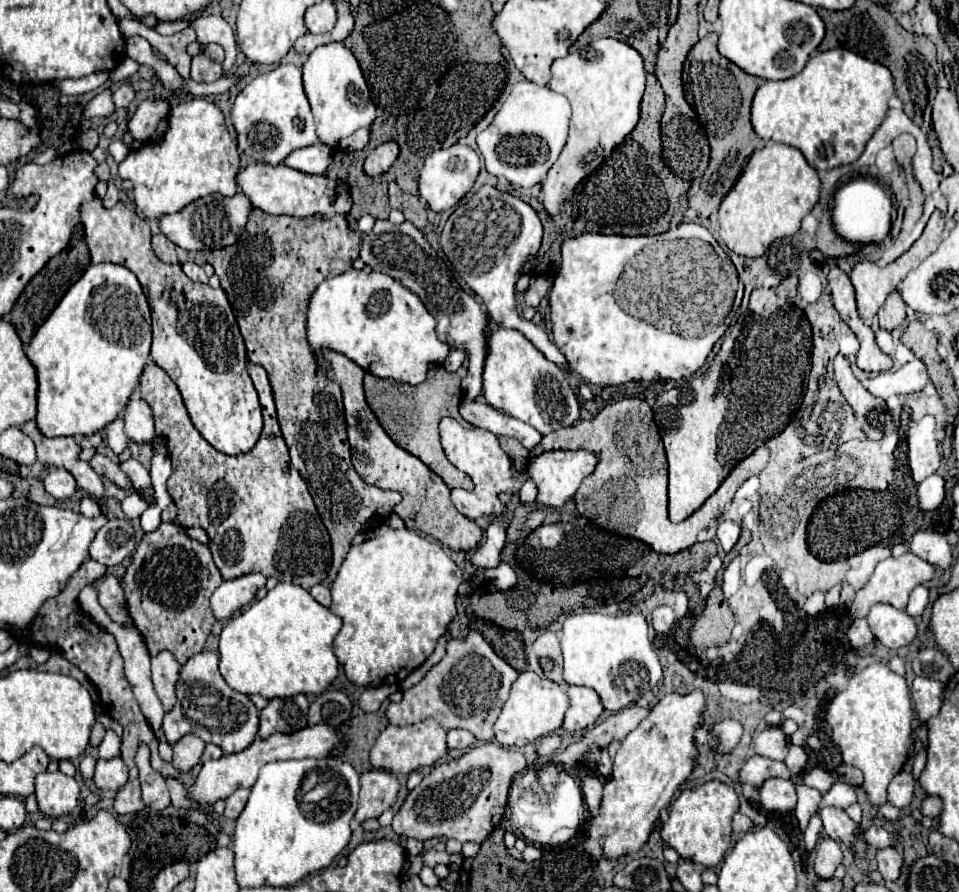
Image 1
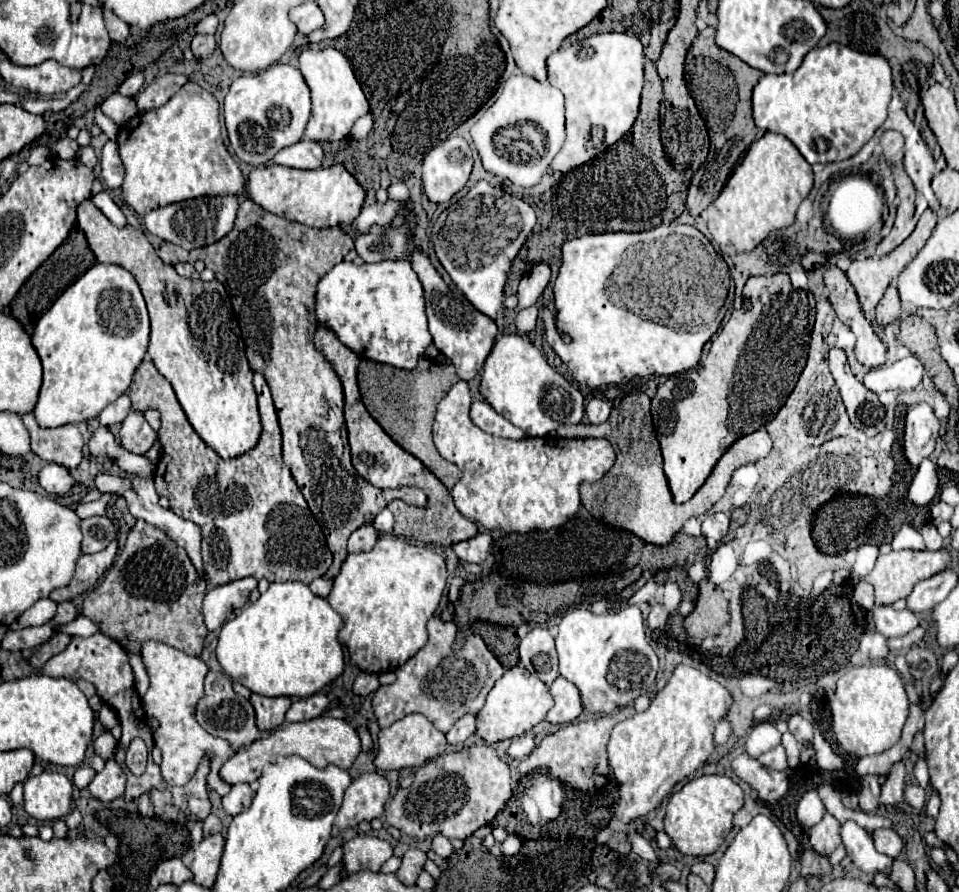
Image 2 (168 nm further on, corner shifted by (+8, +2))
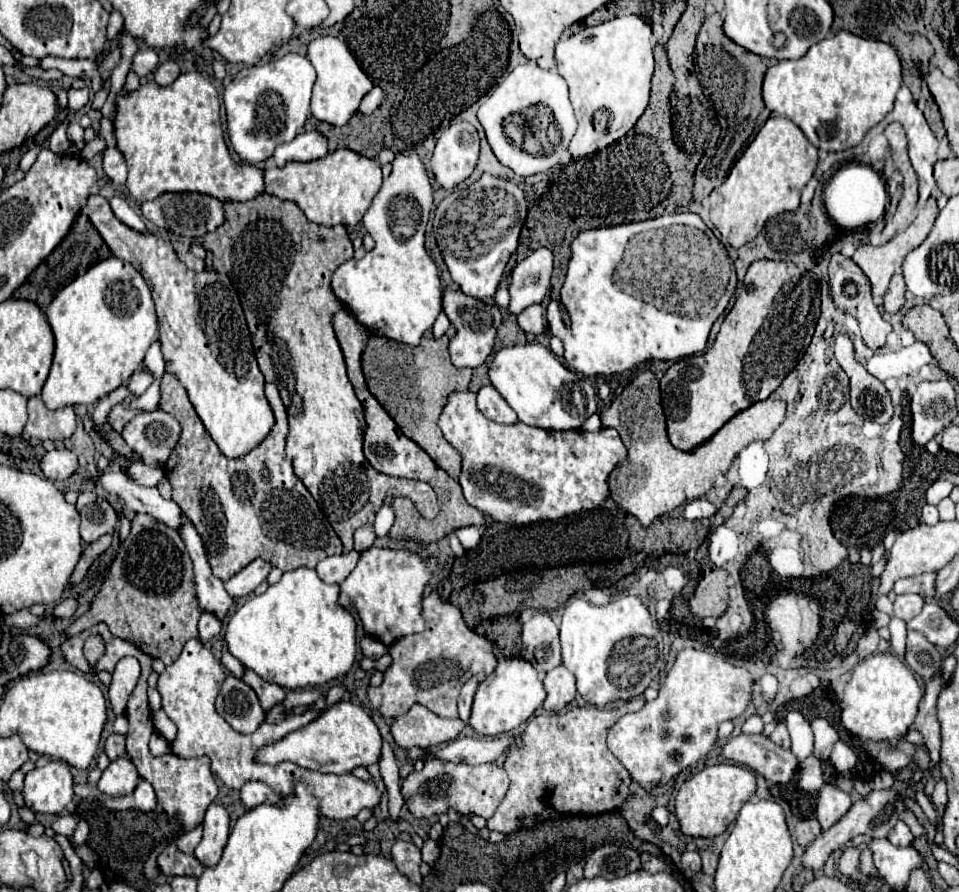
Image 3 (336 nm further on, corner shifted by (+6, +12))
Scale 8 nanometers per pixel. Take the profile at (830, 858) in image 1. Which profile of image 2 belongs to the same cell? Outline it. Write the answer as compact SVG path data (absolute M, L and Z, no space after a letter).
M826 814L812 830L810 830L810 846L820 856L830 856L840 846L840 822Z

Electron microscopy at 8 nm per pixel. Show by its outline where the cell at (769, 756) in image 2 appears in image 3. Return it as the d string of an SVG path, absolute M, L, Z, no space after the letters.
M782 722L774 728L774 732L770 734L770 740L772 740L774 744L782 746L782 748L790 748L790 736L788 736L788 730L786 730L786 726L784 726Z

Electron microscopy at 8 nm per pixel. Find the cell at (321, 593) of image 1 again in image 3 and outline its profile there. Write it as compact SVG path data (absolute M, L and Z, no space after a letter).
M350 550L348 554L336 554L336 556L328 556L322 562L318 562L316 572L318 576L328 582L328 584L340 584L348 578L348 574L356 568L360 554L356 550Z

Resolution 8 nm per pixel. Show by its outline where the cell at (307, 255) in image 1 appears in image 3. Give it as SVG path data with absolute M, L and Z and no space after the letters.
M260 194L248 202L224 202L224 218L224 224L220 224L214 232L196 240L204 248L212 250L216 272L228 274L240 296L258 366L266 382L274 382L278 386L288 412L290 434L286 440L286 456L292 458L294 474L308 488L340 536L344 552L352 550L352 536L356 528L374 522L374 516L386 496L408 498L416 504L420 516L436 518L438 502L430 484L422 480L386 476L374 470L362 452L366 430L364 408L346 376L344 356L332 330L332 316L342 308L342 302L332 294L330 280L334 270L354 256L352 240L346 228L342 224L332 228L312 224L294 202L286 202L270 194Z

